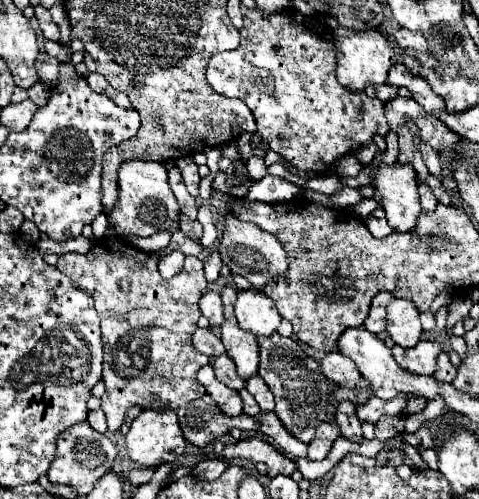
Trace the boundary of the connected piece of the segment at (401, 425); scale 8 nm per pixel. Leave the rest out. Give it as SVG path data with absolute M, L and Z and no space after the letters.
M397 415L397 417L381 417L377 423L375 423L375 437L377 439L391 439L399 433L405 431L405 417L403 415Z

